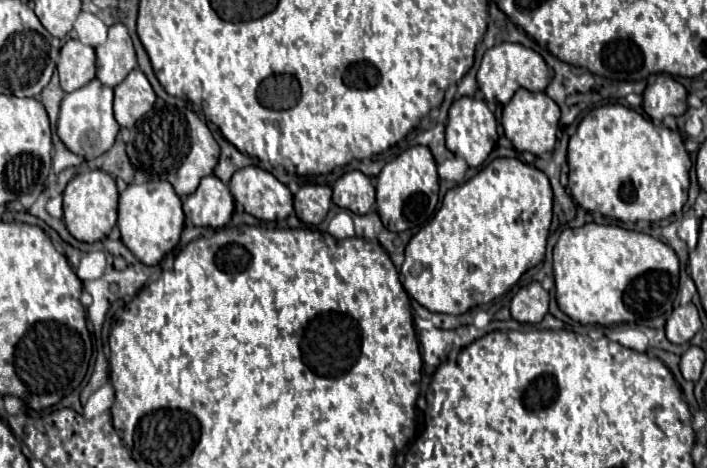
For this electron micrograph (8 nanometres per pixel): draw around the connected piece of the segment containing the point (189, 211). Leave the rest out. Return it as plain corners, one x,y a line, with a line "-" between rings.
215,175
203,177
197,191
183,203
185,217
195,227
225,227
233,217
233,195

